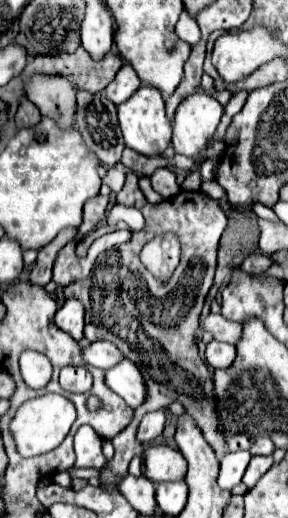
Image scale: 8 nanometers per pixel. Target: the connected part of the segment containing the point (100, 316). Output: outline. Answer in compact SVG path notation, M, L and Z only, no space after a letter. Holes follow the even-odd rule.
M128 172L126 184L116 200L118 204L136 206L146 216L146 228L142 232L132 232L130 242L120 244L112 252L102 252L100 260L94 266L94 272L86 280L64 288L66 298L78 298L86 308L84 336L90 342L114 342L128 356L128 360L136 362L148 384L148 398L136 410L132 424L112 440L116 454L100 470L102 488L116 488L116 484L120 484L120 480L128 474L128 462L132 460L132 456L140 456L144 452L144 446L136 440L136 428L142 416L148 410L168 408L172 400L178 400L188 410L208 444L216 450L218 458L224 456L226 448L224 438L218 430L220 420L214 414L212 372L206 368L198 354L196 330L200 326L206 294L214 282L218 240L228 220L218 200L200 190L180 192L174 198L150 204L138 188L138 176L134 172ZM168 232L174 232L178 236L182 256L172 278L168 282L160 282L140 262L140 250L148 240Z

